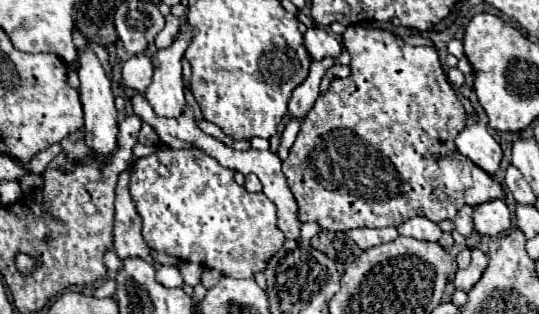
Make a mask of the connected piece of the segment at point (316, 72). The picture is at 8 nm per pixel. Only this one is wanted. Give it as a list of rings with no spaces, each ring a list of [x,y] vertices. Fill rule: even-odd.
[[[324,57],[322,61],[312,61],[310,65],[310,73],[306,77],[306,81],[294,89],[292,99],[288,103],[288,115],[292,119],[306,119],[308,111],[312,109],[312,103],[316,103],[316,99],[320,97],[320,79],[326,73],[328,67],[334,65],[332,57]]]

